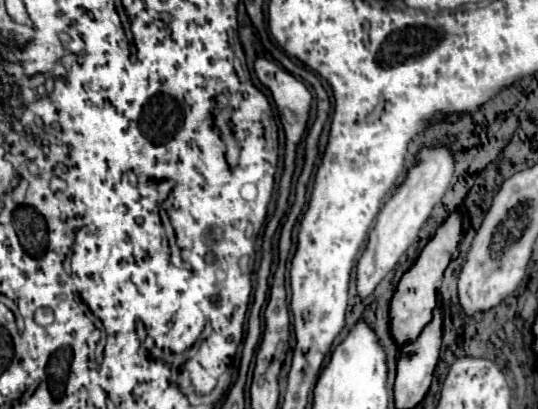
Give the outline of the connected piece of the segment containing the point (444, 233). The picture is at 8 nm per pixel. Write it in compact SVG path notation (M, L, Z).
M456 211L450 215L450 219L436 231L436 235L430 239L430 243L422 249L418 261L404 273L404 277L398 283L398 289L390 303L392 337L398 347L404 345L404 341L408 341L408 337L416 337L416 333L420 333L420 329L424 329L424 325L428 323L428 317L432 317L432 305L436 305L436 287L440 287L444 269L448 267L452 253L460 245L460 237L462 237L460 217L462 217L462 211Z

